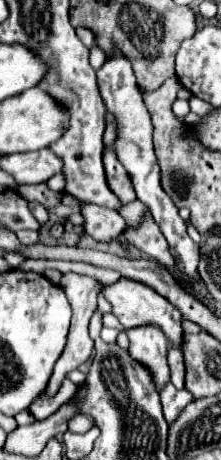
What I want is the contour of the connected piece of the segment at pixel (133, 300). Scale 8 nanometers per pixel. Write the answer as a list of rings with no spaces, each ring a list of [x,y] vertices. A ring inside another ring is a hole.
[[[120,278],[118,282],[114,284],[108,284],[104,286],[102,290],[104,298],[112,304],[112,314],[120,320],[120,324],[124,328],[136,328],[136,326],[144,326],[144,324],[156,324],[164,330],[166,338],[176,346],[180,348],[182,346],[182,340],[184,340],[184,334],[182,334],[182,314],[178,312],[176,306],[172,306],[164,296],[160,296],[154,288],[142,284],[142,282],[136,282],[136,280],[130,280],[130,278]]]

